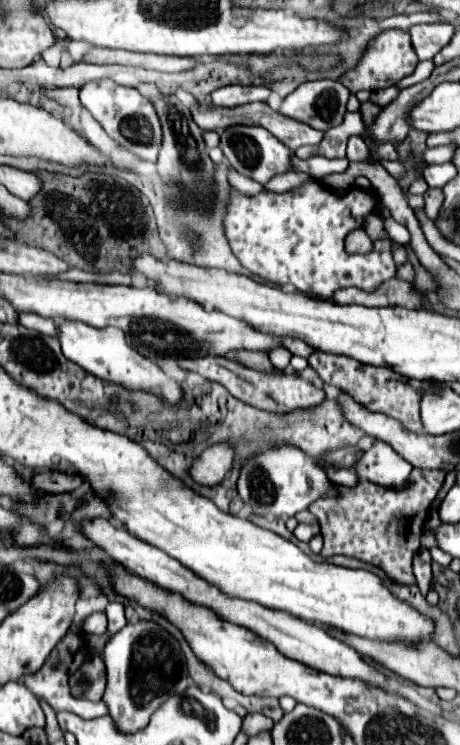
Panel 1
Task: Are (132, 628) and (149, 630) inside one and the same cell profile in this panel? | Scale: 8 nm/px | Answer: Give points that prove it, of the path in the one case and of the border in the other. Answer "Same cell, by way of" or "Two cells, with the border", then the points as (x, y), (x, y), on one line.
Same cell, by way of (141, 628)

